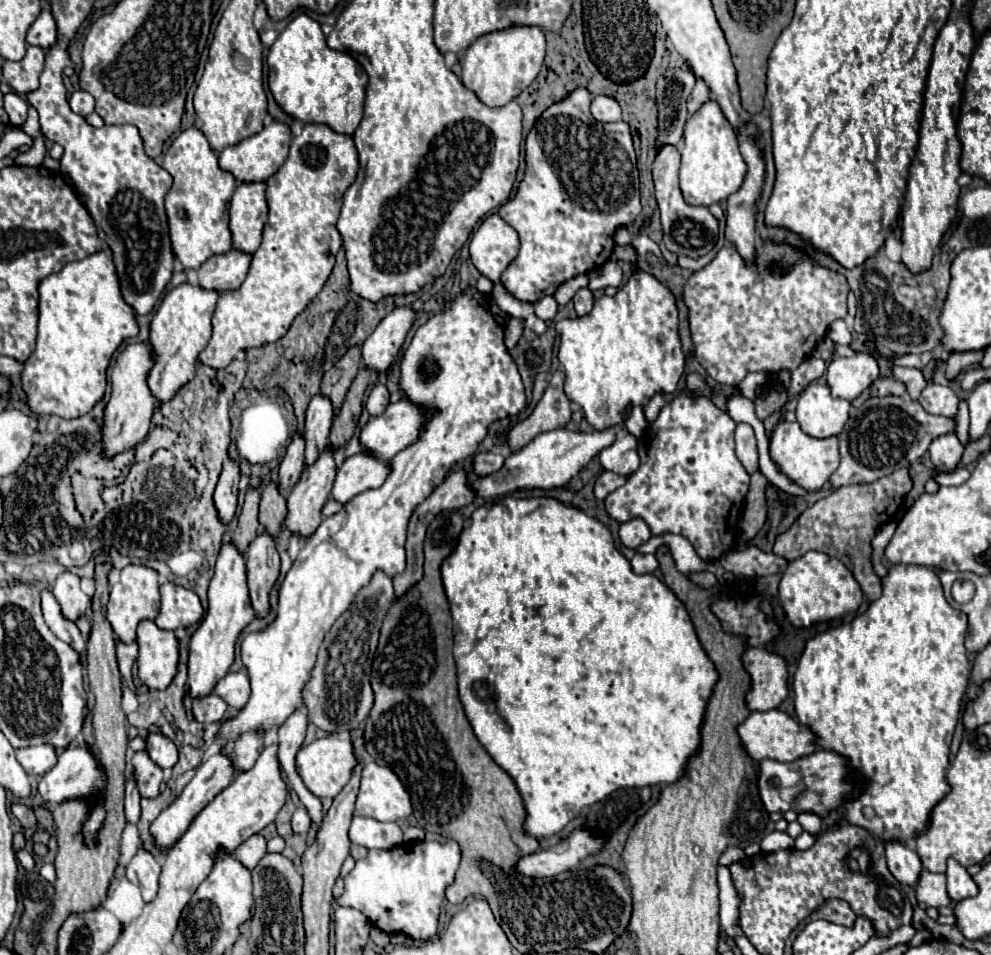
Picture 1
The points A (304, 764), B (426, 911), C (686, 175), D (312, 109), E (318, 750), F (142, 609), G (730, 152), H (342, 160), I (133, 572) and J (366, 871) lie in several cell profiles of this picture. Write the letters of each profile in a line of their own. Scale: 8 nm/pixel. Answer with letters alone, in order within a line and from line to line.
A E
B J
C G
D
F I
H

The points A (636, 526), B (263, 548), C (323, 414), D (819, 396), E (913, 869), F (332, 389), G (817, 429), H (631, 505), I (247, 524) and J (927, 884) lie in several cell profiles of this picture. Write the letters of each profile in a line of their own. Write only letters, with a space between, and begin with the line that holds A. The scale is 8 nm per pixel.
A
B
C
D G
E
F
H
I
J

